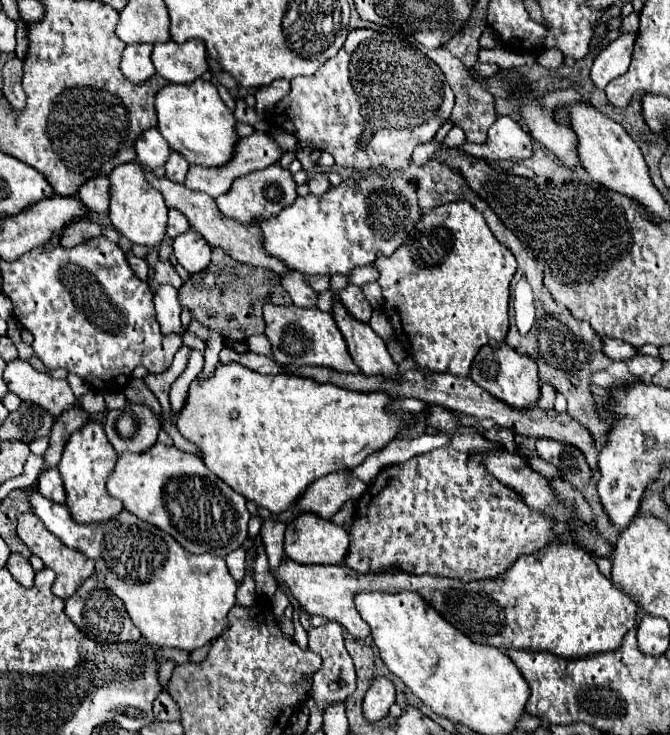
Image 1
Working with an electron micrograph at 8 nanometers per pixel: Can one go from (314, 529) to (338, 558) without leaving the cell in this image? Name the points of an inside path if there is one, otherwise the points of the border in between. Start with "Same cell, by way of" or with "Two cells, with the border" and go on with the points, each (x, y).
Same cell, by way of (329, 540)

